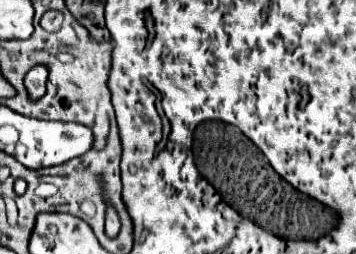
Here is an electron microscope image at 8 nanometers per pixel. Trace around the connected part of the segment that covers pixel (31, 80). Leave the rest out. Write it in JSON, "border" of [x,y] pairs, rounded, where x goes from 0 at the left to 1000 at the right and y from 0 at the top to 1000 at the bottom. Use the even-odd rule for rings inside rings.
{"border":[[[101,256],[79,280],[67,327],[90,390],[107,390],[112,374],[129,366],[129,319],[135,319],[135,264],[129,256]]]}

